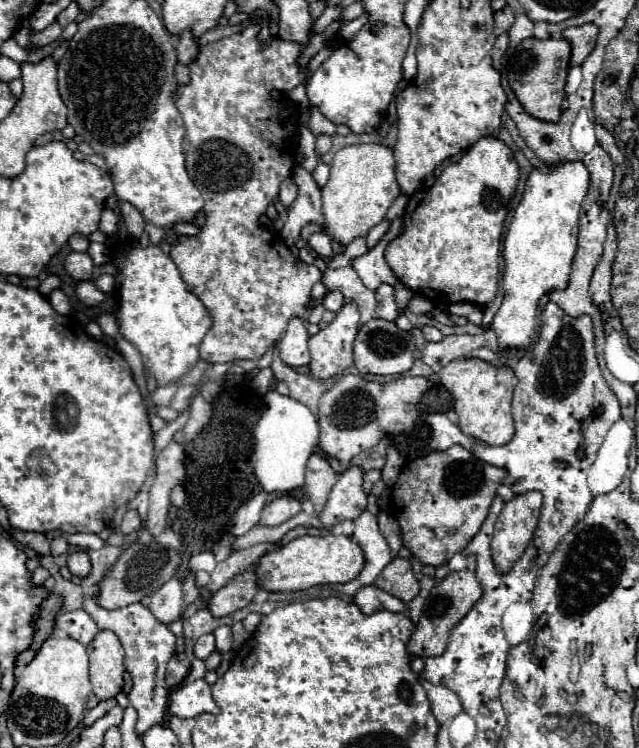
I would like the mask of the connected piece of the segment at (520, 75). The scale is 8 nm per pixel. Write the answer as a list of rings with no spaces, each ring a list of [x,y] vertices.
[[[527,39],[523,41],[509,63],[509,85],[515,91],[517,99],[525,107],[525,111],[543,121],[559,121],[561,103],[565,99],[565,81],[569,71],[571,43],[567,39]]]

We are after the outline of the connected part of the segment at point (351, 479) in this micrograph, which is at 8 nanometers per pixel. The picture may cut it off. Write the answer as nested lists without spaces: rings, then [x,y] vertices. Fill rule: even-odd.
[[[347,469],[337,483],[333,485],[329,499],[319,513],[319,521],[325,529],[331,529],[333,525],[345,521],[345,519],[357,519],[359,513],[367,507],[367,495],[363,493],[363,471],[361,469]]]

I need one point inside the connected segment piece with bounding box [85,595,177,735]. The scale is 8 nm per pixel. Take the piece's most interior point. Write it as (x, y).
(148, 643)

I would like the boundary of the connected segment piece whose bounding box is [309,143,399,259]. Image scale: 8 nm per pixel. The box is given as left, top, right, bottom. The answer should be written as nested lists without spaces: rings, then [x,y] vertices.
[[[361,143],[349,145],[335,153],[331,163],[331,175],[327,185],[321,191],[323,197],[323,217],[327,221],[323,235],[311,235],[311,249],[329,259],[331,241],[339,241],[343,245],[351,243],[355,237],[365,237],[369,229],[379,225],[389,209],[389,205],[399,195],[399,185],[395,181],[395,161],[393,149],[381,143]]]

